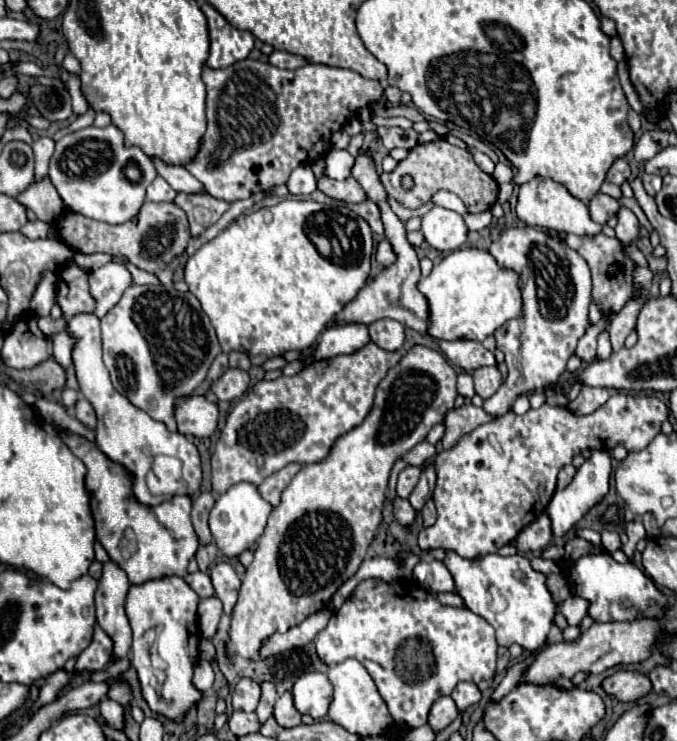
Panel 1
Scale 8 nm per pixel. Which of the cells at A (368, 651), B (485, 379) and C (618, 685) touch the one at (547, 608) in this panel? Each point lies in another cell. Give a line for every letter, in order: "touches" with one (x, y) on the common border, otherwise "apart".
A: touches (485, 620)
B: apart
C: apart

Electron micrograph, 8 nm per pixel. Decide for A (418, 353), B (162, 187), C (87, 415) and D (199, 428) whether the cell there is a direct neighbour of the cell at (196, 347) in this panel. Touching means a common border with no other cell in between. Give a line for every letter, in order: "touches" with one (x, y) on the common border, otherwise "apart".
A: apart
B: apart
C: apart
D: touches (176, 408)

